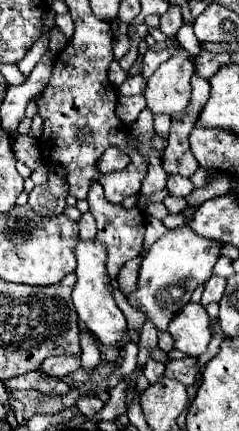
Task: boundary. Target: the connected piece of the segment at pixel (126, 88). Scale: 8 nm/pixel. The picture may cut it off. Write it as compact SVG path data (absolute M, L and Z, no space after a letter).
M132 75L130 79L126 79L126 81L120 85L118 93L120 93L120 95L140 95L144 89L146 89L146 79L144 79L144 75Z

